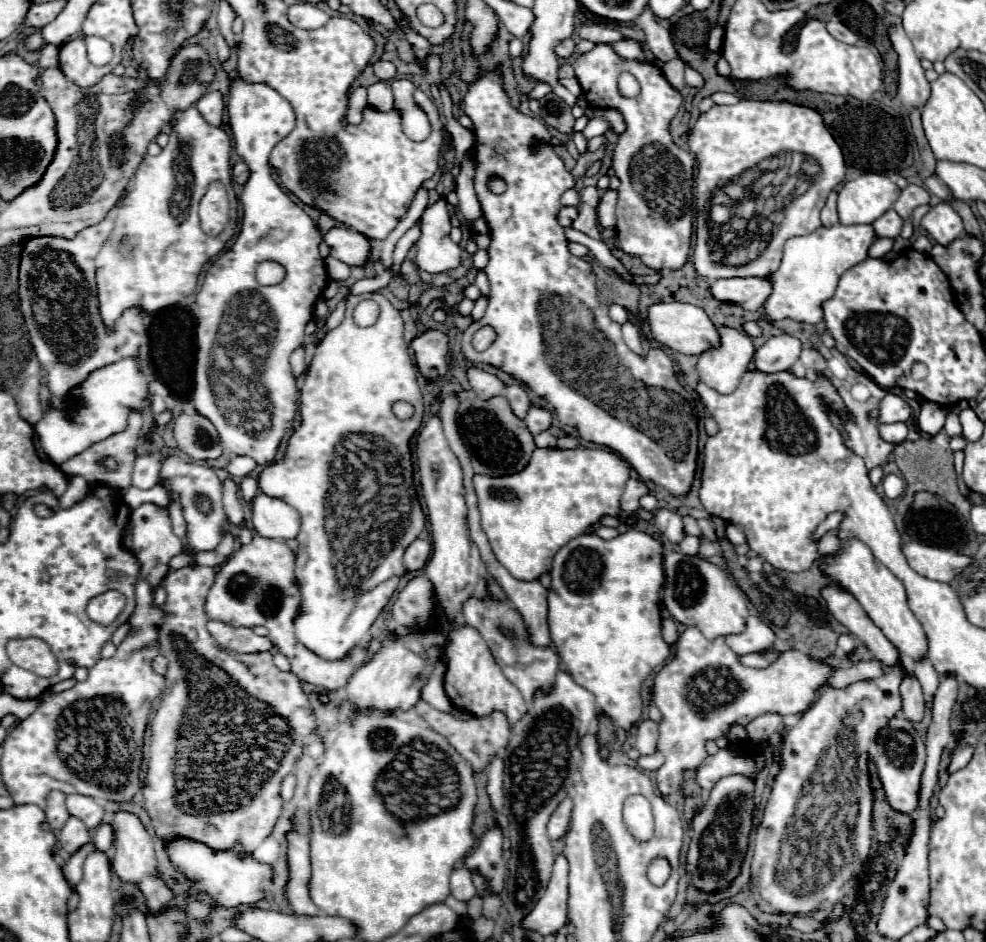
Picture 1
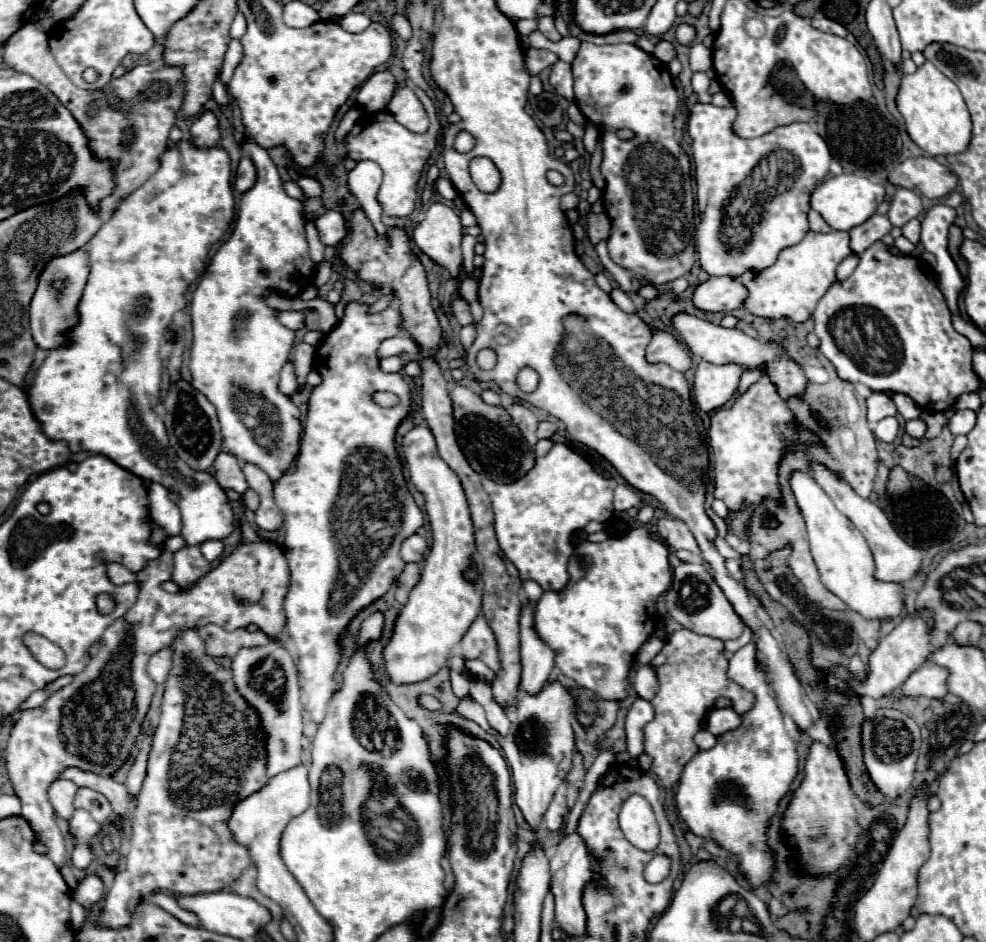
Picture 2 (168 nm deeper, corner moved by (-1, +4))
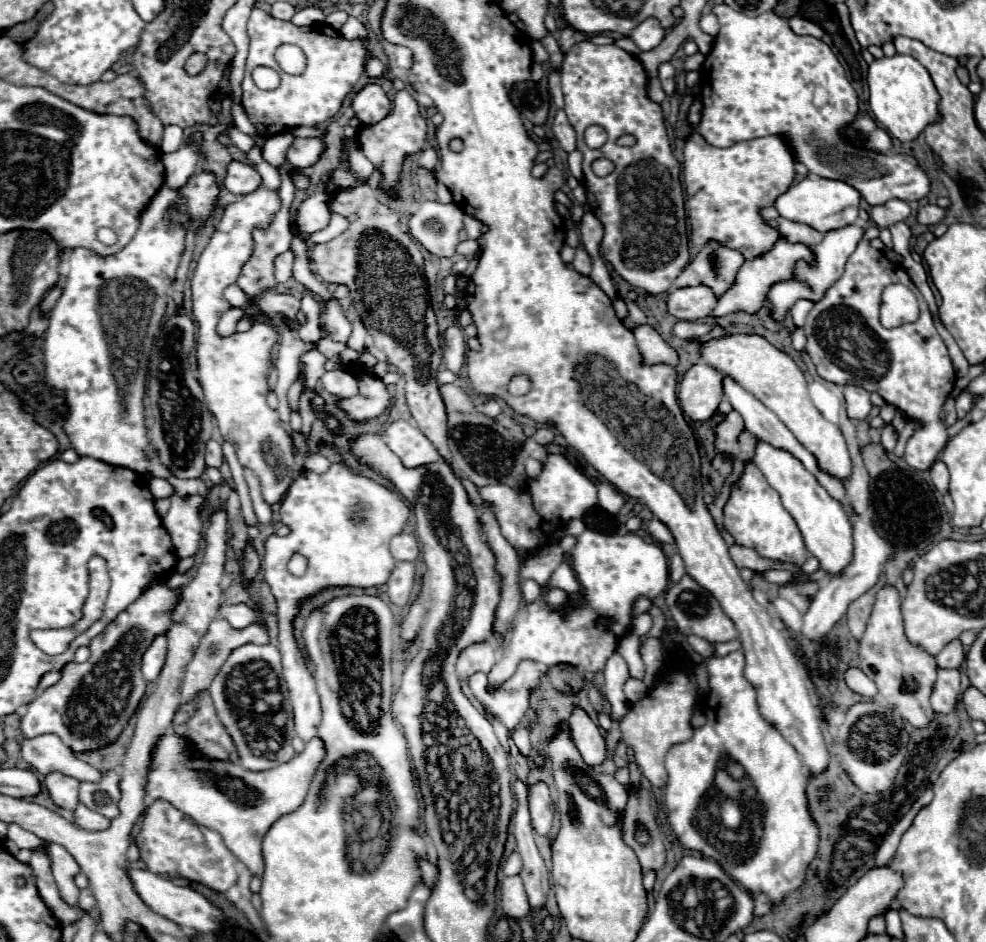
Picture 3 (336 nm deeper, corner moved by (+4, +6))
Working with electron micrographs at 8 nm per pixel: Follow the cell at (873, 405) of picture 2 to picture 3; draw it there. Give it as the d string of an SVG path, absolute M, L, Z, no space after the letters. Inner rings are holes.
M844 386L842 390L844 390L844 398L846 398L848 418L864 420L868 416L868 412L872 410L870 392L866 392L864 388L858 388L858 386Z

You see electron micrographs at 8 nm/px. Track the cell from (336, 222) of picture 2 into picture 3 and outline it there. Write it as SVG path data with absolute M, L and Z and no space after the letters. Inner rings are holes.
M316 192L302 200L294 212L294 226L302 234L312 234L328 226L330 210L328 210L330 196L326 192Z

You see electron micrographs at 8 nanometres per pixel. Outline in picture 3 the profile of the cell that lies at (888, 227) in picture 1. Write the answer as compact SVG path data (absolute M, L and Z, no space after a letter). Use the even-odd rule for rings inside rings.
M846 226L840 230L828 232L820 244L810 248L814 252L814 264L806 264L806 260L798 260L798 264L794 266L794 276L790 276L790 280L782 280L782 282L770 286L770 292L766 294L766 308L770 312L770 318L776 324L784 324L786 314L796 304L796 300L810 300L810 302L822 300L826 290L842 276L844 262L854 252L854 248L862 240L862 236L864 236L862 226Z

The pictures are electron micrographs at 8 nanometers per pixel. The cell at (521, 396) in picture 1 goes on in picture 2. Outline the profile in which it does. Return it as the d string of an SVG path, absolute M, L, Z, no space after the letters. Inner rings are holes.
M513 404L513 406L509 406L509 414L511 414L513 422L519 426L519 430L521 430L523 438L527 440L527 444L535 446L535 442L537 442L535 428L539 424L537 416L525 404Z

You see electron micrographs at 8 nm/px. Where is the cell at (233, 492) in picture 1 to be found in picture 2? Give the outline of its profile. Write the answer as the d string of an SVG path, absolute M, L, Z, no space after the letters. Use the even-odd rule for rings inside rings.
M221 452L213 464L215 478L223 490L235 490L243 494L247 490L247 480L241 472L241 464L235 456Z

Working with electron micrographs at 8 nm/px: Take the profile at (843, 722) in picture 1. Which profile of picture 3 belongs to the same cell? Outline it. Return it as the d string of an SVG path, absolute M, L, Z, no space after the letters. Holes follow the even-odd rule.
M938 668L938 680L936 680L936 688L932 692L930 704L934 708L934 712L938 714L950 714L956 708L958 696L962 694L962 686L960 686L960 672L958 670L940 670Z

